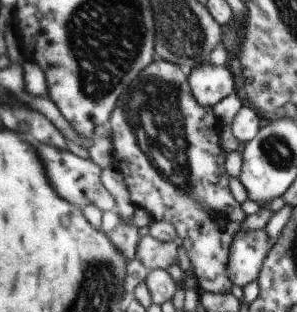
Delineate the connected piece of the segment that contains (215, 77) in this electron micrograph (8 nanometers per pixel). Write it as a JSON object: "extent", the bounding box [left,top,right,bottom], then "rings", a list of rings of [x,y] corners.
{"extent":[188,63,233,106],"rings":[[[202,63],[188,73],[188,80],[196,100],[204,106],[215,106],[233,93],[233,76],[226,66]]]}

